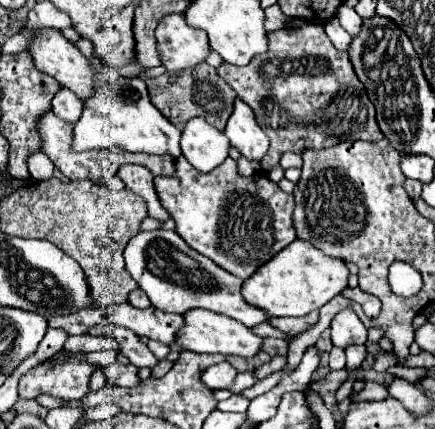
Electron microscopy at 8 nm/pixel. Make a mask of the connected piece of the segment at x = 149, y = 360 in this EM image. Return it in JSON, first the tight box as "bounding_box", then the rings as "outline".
{"bounding_box":[90,324,158,368],"outline":[[[108,324],[108,326],[92,326],[90,334],[96,334],[98,330],[104,336],[114,338],[120,344],[120,354],[124,354],[134,366],[138,366],[138,368],[142,368],[142,366],[154,368],[158,364],[158,360],[148,350],[148,346],[134,332],[130,332],[126,328],[120,328],[120,326],[114,326],[114,324]]]}

